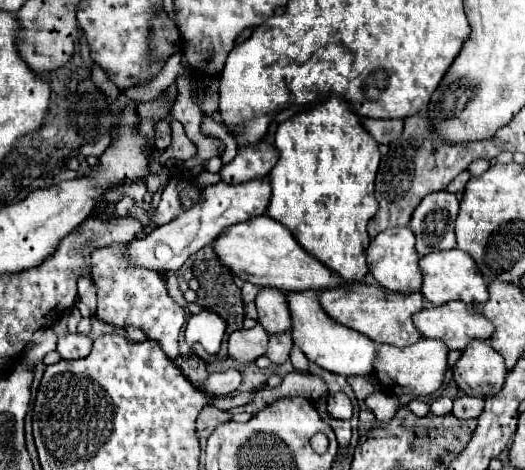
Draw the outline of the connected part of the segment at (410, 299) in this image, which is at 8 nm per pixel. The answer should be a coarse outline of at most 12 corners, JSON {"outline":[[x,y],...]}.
{"outline":[[345,284],[321,292],[335,322],[377,344],[421,338],[423,296]]}

